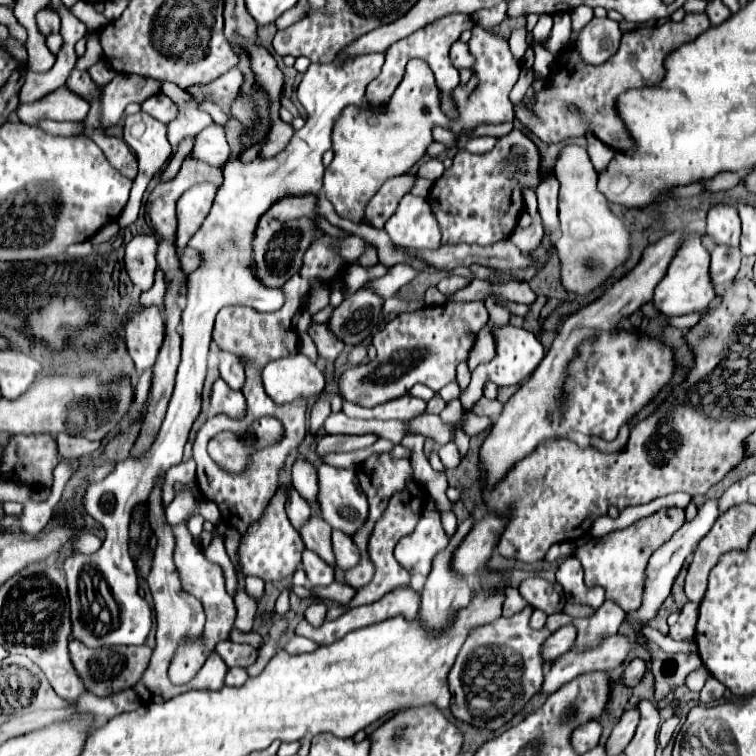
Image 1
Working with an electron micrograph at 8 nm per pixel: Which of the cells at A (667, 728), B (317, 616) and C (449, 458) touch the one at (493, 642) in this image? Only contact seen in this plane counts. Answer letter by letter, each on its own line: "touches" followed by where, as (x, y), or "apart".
A: apart
B: apart
C: apart

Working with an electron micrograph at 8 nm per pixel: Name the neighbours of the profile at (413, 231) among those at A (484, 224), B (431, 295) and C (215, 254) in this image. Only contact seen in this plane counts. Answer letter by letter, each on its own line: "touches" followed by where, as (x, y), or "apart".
A: touches (435, 219)
B: apart
C: touches (389, 236)

